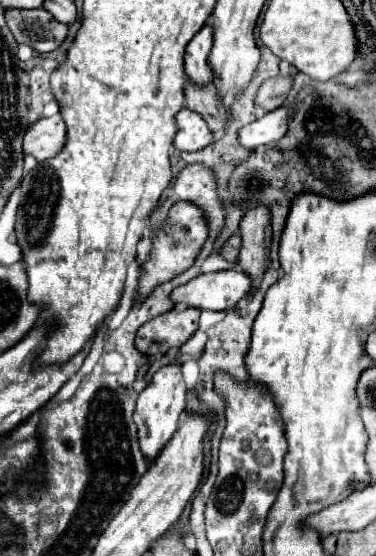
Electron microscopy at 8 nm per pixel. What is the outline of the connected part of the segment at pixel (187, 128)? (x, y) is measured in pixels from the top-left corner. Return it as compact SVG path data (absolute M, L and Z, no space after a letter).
M183 107L177 113L177 125L179 129L175 135L175 147L181 151L199 151L215 141L205 119L191 109Z

